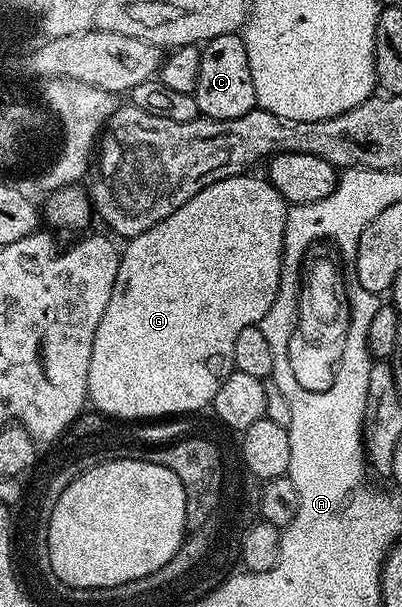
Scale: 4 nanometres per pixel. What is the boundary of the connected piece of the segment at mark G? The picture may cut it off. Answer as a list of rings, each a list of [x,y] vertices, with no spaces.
[[[253,174],[222,178],[222,182],[214,182],[206,186],[206,190],[198,190],[190,202],[178,206],[170,218],[162,218],[150,230],[131,237],[128,245],[123,245],[118,266],[118,278],[114,278],[114,290],[110,290],[110,302],[106,302],[106,311],[102,313],[102,322],[98,322],[98,330],[94,330],[94,346],[90,350],[90,374],[88,375],[88,399],[91,407],[105,412],[108,416],[116,416],[120,422],[148,422],[167,413],[172,418],[179,412],[196,412],[199,408],[207,409],[218,394],[222,382],[234,370],[234,341],[238,333],[246,330],[246,326],[259,326],[267,320],[270,306],[274,306],[274,298],[278,294],[278,286],[282,278],[282,258],[284,257],[284,235],[286,234],[286,218],[290,207],[287,200],[274,190],[267,179],[260,180]]]

